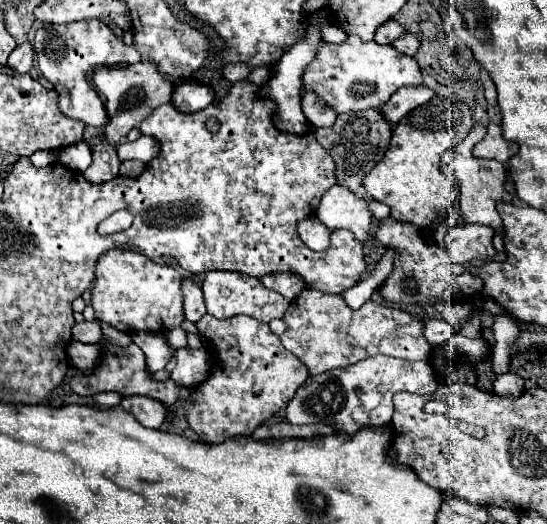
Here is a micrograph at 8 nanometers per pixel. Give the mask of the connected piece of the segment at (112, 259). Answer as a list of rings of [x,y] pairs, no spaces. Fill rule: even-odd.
[[[113,250],[113,252],[105,252],[99,258],[97,264],[97,278],[95,278],[95,286],[93,286],[93,298],[91,298],[91,306],[95,308],[95,318],[101,322],[111,324],[113,328],[133,334],[139,330],[147,330],[147,332],[165,332],[171,330],[175,326],[179,326],[183,322],[183,300],[181,300],[181,274],[179,270],[171,268],[171,266],[163,266],[157,264],[153,260],[149,260],[147,256],[139,254],[139,252],[131,252],[131,250]]]

